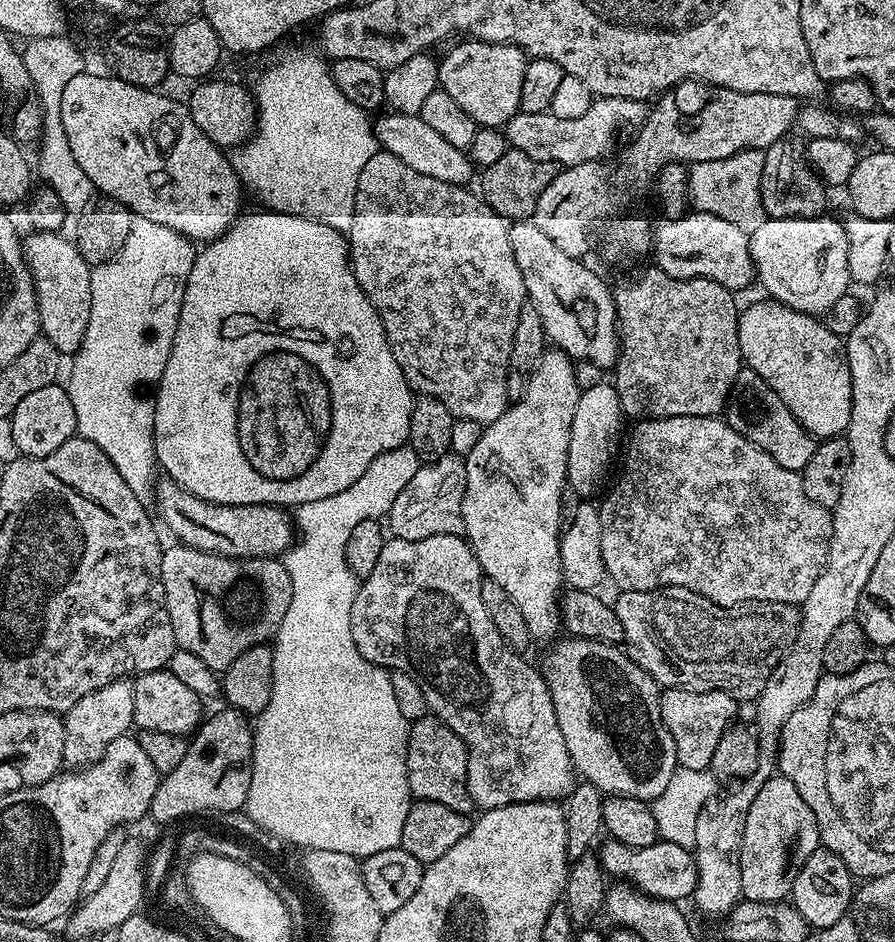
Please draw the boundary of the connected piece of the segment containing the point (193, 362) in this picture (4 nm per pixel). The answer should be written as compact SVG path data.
M245 211L237 216L219 238L207 241L196 253L196 261L190 270L182 298L174 346L154 392L156 409L152 441L156 447L156 462L163 475L182 490L215 504L274 504L277 508L288 510L306 502L318 502L318 498L330 498L330 494L346 490L346 486L358 482L358 478L366 474L366 466L370 466L374 458L395 448L405 447L408 444L414 393L402 374L402 366L398 366L398 358L394 358L394 350L390 350L386 330L374 306L354 278L348 236L334 230L334 226L326 226L305 216L259 211Z

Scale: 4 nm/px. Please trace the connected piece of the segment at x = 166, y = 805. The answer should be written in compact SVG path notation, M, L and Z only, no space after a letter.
M227 706L221 707L221 712L216 712L212 717L205 719L200 727L196 729L194 735L188 740L188 749L186 750L186 758L182 758L182 763L174 770L163 773L160 778L158 790L154 790L154 798L152 799L152 807L150 809L151 819L156 819L160 826L172 826L183 816L192 816L195 812L240 812L244 807L246 798L250 794L250 774L252 773L252 733L253 725L250 723L249 717L242 712L237 712L235 708Z

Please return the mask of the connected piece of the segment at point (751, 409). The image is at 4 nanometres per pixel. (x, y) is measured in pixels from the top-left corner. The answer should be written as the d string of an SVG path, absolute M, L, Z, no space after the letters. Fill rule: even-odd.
M747 366L741 367L736 381L732 383L732 392L726 405L726 419L731 428L738 430L738 434L766 450L766 454L770 454L778 466L786 466L786 470L791 472L803 473L806 462L810 462L810 454L814 454L816 449L817 441L800 425L798 418L790 414L786 402L782 402L782 398L767 388L754 374L754 370Z

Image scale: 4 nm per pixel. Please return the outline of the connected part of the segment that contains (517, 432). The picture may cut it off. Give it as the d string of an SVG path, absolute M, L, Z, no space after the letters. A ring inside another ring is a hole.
M559 350L545 351L543 358L527 377L524 397L509 403L508 409L496 421L485 427L478 446L464 457L466 486L462 498L464 536L478 558L480 570L487 579L498 582L510 599L522 610L533 641L552 642L561 635L560 605L564 575L560 569L560 499L566 495L568 479L568 451L570 450L570 422L574 422L574 406L582 384L576 381L572 357Z

